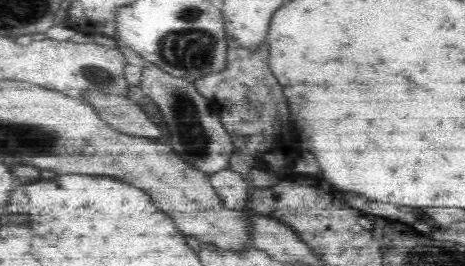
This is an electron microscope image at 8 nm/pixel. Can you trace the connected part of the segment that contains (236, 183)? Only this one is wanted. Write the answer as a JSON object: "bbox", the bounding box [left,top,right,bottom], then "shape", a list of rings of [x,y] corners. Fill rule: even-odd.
{"bbox":[207,167,250,211],"shape":[[[229,167],[219,169],[207,176],[222,205],[237,211],[246,210],[250,181],[244,180],[239,173]]]}

